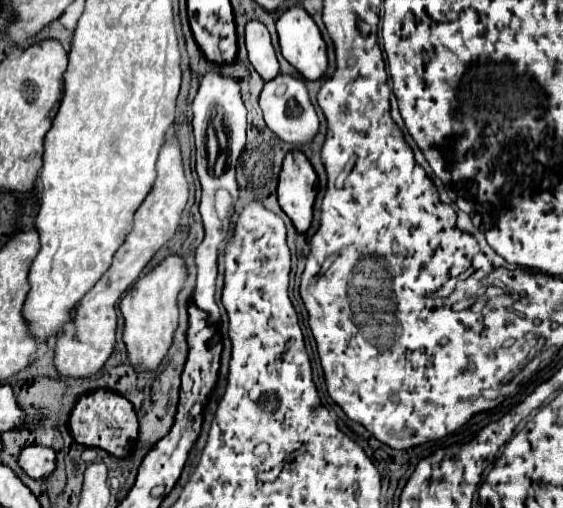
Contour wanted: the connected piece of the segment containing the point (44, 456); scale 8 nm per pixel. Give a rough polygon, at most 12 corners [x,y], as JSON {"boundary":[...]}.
{"boundary":[[46,446],[20,452],[20,468],[34,480],[56,470],[56,454]]}

